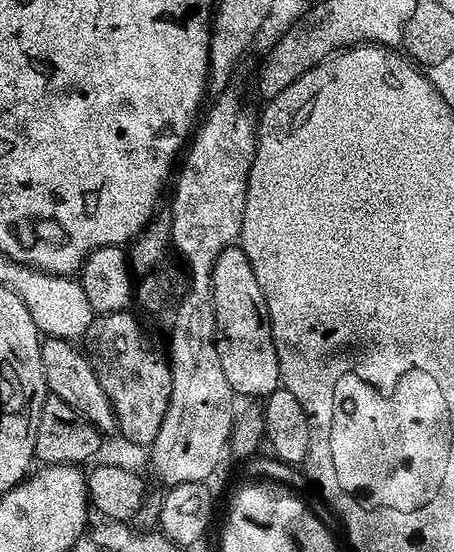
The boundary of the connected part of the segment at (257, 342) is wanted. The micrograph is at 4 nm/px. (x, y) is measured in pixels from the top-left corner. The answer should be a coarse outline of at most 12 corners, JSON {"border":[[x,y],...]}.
{"border":[[242,247],[211,274],[215,344],[236,396],[280,390],[265,293]]}

